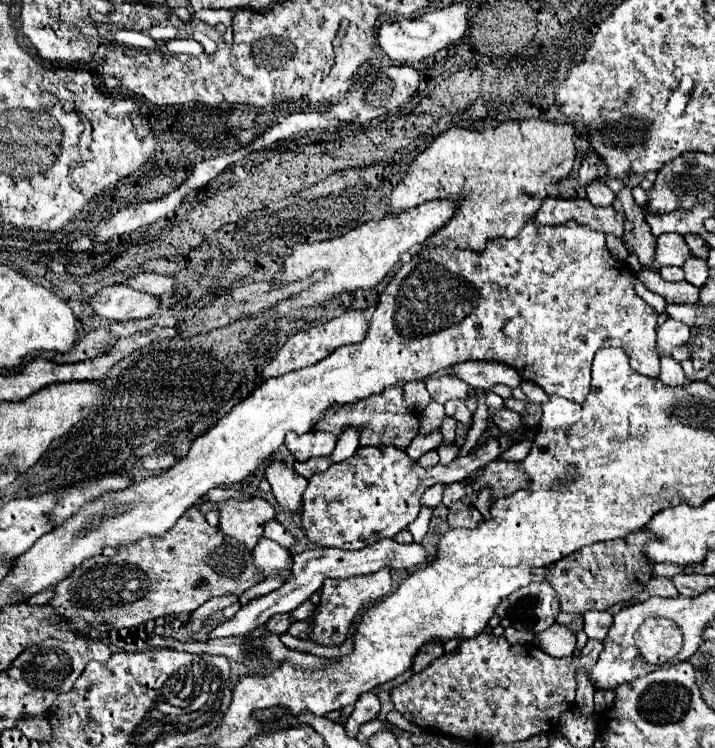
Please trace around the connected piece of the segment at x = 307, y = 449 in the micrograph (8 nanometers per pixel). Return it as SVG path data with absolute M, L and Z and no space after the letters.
M309 431L305 435L287 433L285 447L297 461L307 461L311 457L329 457L335 449L337 437L323 431Z

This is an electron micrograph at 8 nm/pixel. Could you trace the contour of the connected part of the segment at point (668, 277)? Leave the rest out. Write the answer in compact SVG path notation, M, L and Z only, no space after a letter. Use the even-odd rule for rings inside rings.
M663 267L661 269L661 277L665 281L683 281L685 279L685 271L683 271L683 267Z

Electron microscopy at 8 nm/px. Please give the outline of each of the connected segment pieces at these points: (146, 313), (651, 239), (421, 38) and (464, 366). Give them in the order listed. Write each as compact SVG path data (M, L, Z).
M111 285L91 297L89 305L93 313L113 321L129 321L151 317L159 311L159 299L155 295L131 289L127 285Z
M623 187L617 197L613 199L613 207L617 211L623 211L627 215L625 221L625 233L623 233L623 243L629 249L629 253L637 255L639 263L643 267L651 267L653 259L655 259L655 245L657 239L651 233L649 225L641 219L641 207L635 203L633 195L631 195L631 187Z
M455 3L445 9L437 9L431 13L423 13L419 17L399 17L399 19L381 19L377 29L377 45L389 59L397 63L411 63L423 61L437 53L439 49L447 47L449 43L461 39L467 31L467 5Z
M465 361L461 365L455 365L455 375L473 389L485 391L489 391L497 383L509 387L517 387L521 383L521 375L513 367L501 365L497 361Z

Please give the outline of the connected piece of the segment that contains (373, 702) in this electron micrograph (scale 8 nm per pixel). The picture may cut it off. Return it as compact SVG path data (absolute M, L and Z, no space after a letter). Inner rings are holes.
M363 693L359 699L357 699L357 703L355 703L355 711L351 713L351 717L347 719L347 723L349 723L349 727L359 727L359 725L363 725L363 723L367 723L367 721L371 721L371 719L375 719L377 717L377 713L379 713L379 699L377 699L377 695L375 693Z

